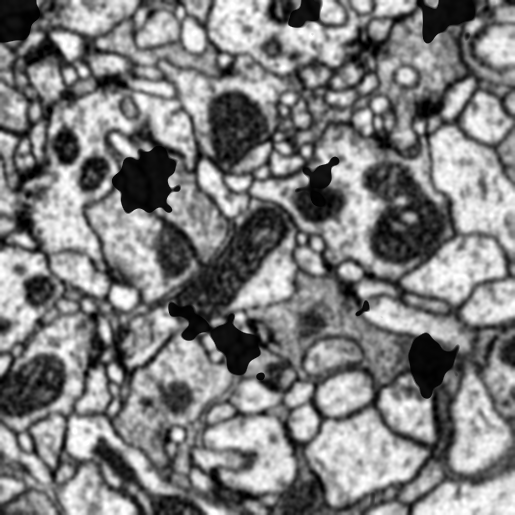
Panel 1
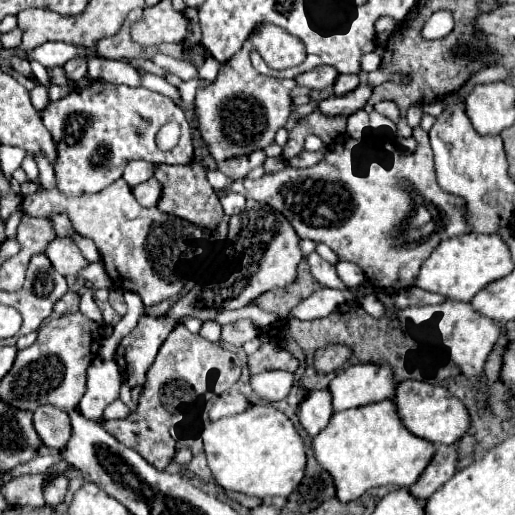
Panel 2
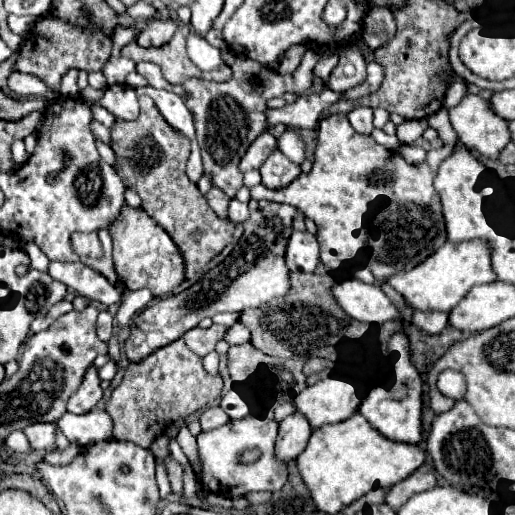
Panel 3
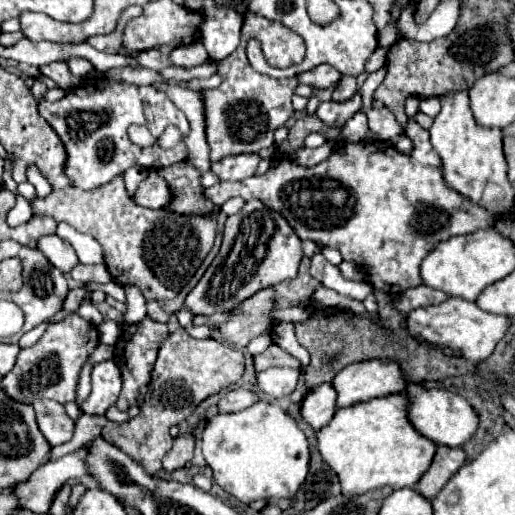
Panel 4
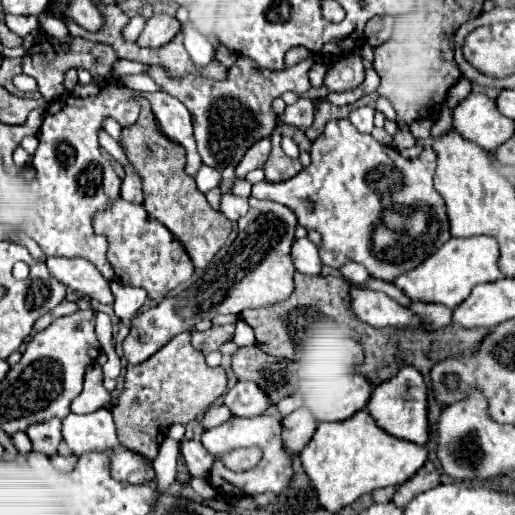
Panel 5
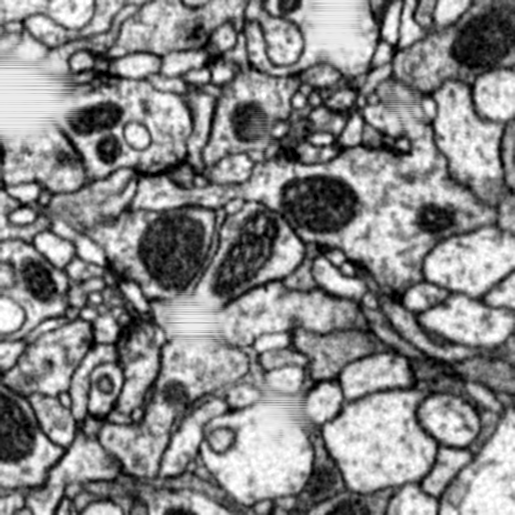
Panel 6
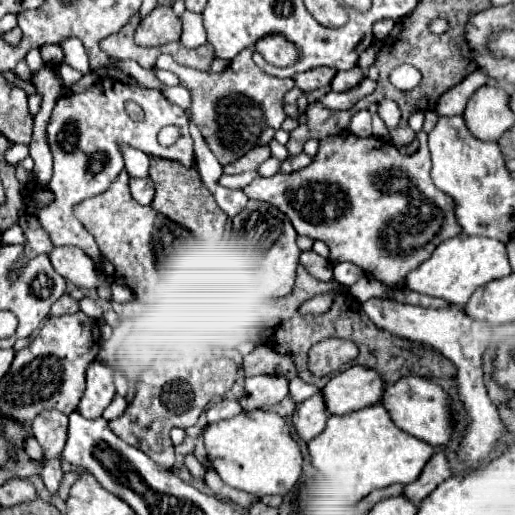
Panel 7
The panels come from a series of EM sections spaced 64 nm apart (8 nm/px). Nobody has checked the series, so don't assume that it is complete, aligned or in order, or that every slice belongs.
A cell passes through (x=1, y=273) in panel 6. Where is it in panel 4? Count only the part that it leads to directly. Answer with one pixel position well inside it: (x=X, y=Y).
(x=8, y=277)

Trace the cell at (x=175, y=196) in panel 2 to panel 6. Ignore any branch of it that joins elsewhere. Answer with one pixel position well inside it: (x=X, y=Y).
(x=184, y=175)

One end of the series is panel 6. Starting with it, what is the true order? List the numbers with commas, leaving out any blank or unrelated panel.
6, 4, 2, 7, 1, 5, 3

